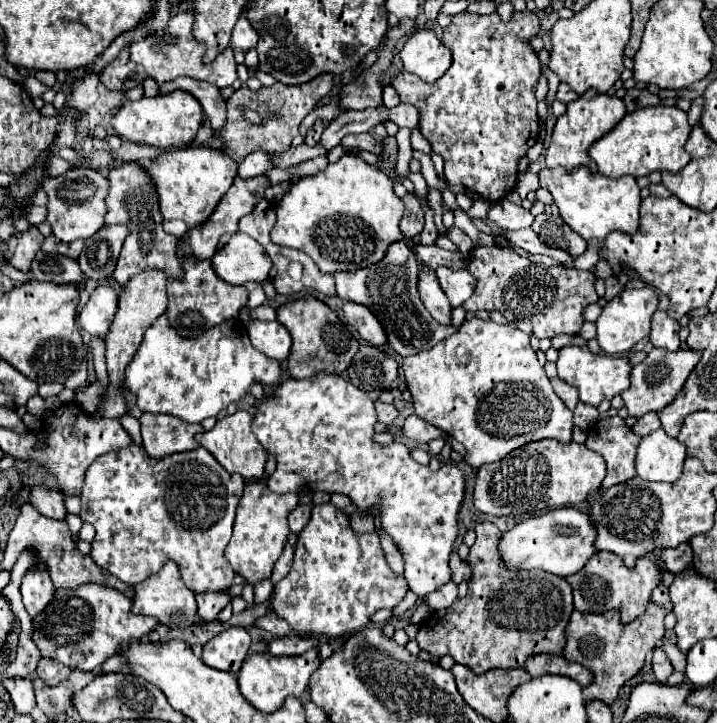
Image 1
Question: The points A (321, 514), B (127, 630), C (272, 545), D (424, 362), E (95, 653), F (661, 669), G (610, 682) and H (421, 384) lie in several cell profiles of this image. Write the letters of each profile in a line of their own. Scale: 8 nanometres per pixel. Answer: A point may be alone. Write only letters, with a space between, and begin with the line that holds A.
A
B E
C
D H
F
G

